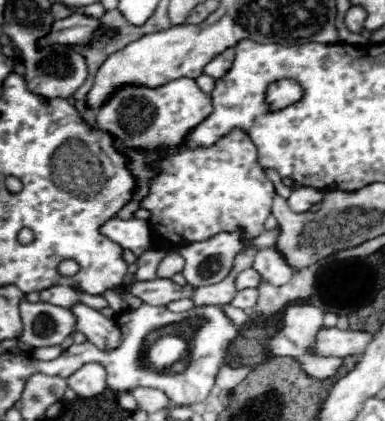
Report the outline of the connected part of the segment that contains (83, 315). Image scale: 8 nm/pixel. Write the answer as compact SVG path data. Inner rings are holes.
M76 304L72 306L72 312L76 316L76 330L86 334L86 338L96 348L118 348L118 340L122 340L122 332L118 332L118 324L110 318L104 318L100 312Z

